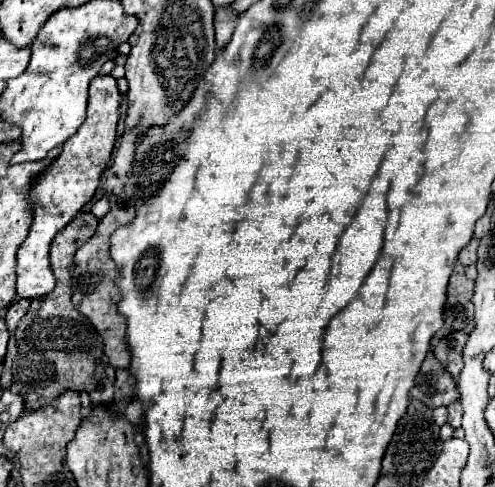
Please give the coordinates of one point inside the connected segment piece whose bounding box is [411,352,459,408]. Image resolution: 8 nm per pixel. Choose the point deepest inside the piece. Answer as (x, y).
(435, 387)

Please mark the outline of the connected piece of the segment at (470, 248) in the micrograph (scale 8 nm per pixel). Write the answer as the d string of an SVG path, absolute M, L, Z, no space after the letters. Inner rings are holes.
M473 238L473 240L459 252L459 262L461 262L463 266L471 266L471 264L477 262L477 246L479 246L479 242Z

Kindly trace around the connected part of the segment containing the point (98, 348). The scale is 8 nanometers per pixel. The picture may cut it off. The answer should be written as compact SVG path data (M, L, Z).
M81 212L53 238L49 260L57 284L51 294L31 300L27 314L19 320L19 328L15 330L17 356L11 368L13 386L23 396L27 412L47 406L65 390L87 390L93 406L103 406L113 400L113 386L105 376L101 336L71 304L73 256L93 236L97 224L99 220L91 212Z

